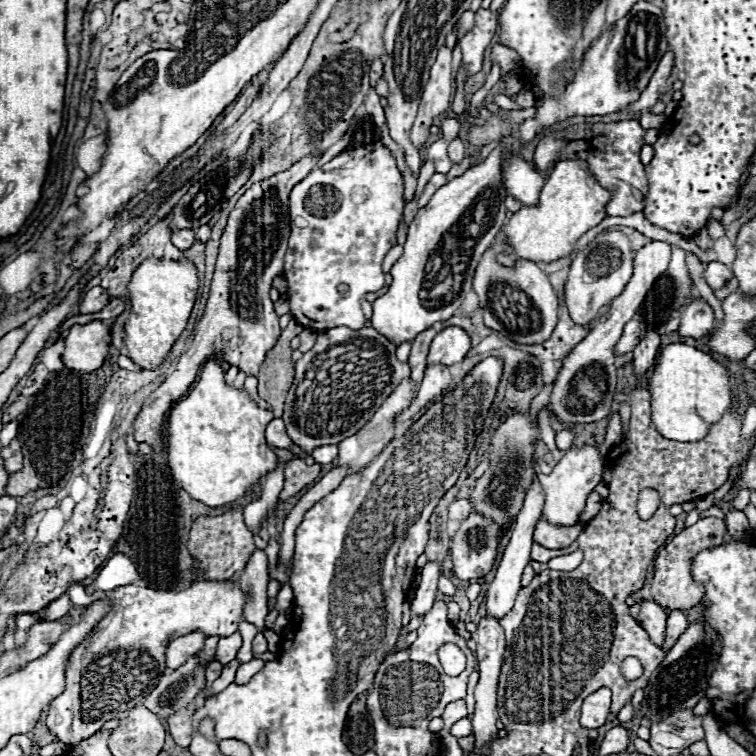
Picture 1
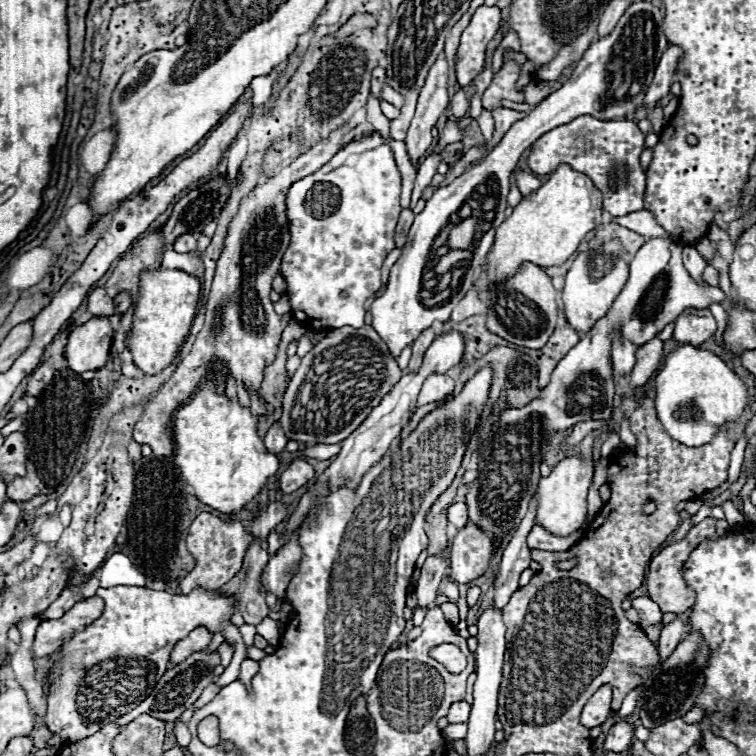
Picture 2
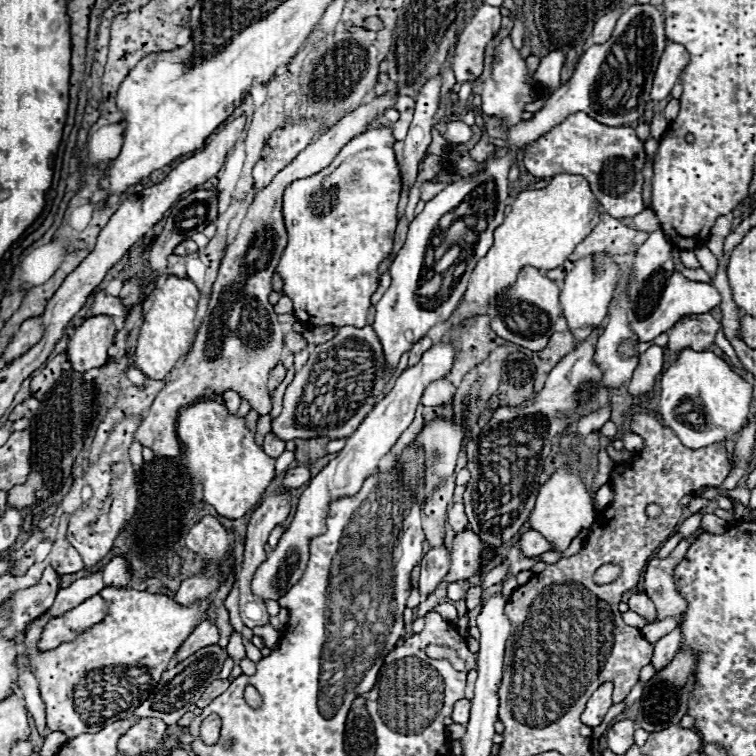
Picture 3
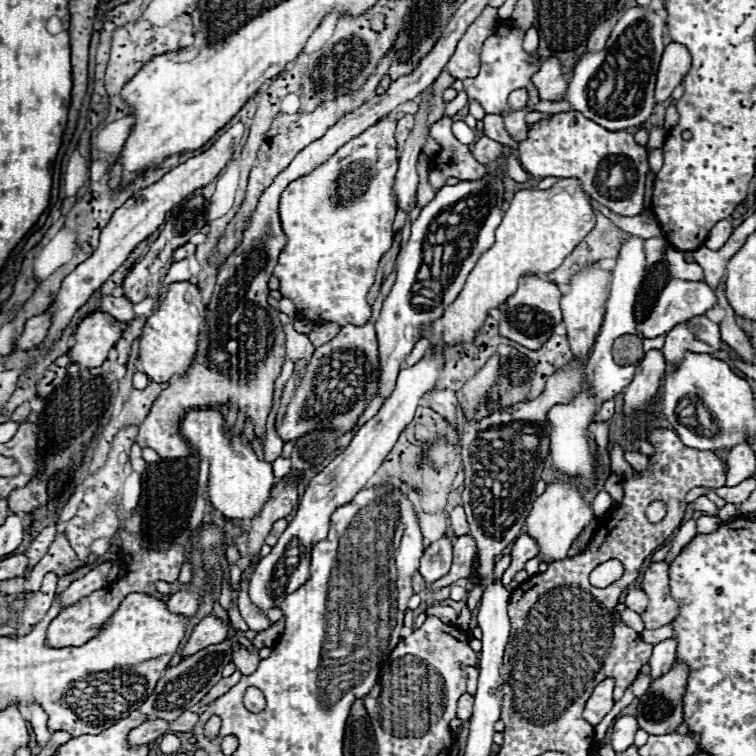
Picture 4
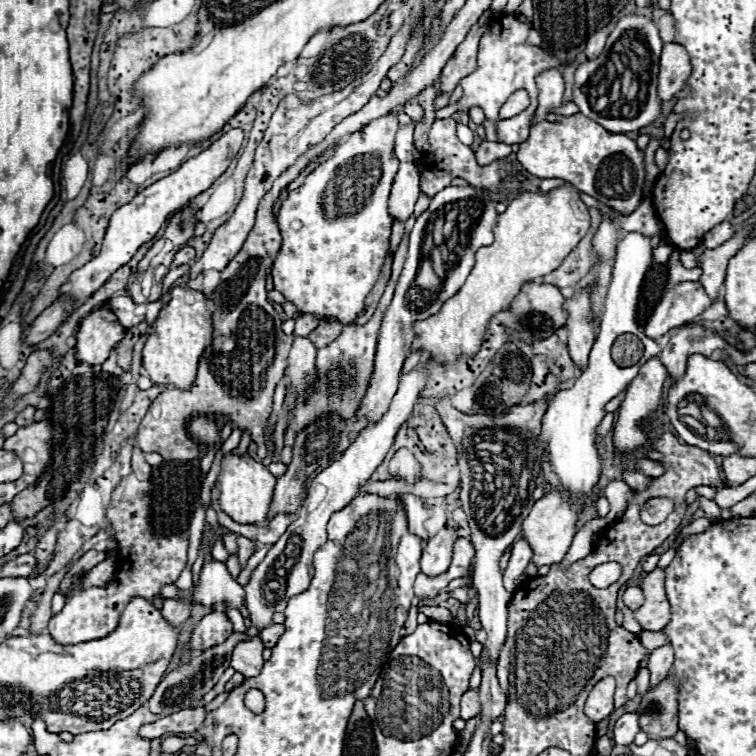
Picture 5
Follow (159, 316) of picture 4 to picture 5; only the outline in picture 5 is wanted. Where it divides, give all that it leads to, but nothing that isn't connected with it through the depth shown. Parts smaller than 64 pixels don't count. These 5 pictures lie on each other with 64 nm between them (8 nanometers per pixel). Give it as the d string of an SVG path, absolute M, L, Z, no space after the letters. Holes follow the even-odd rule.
M174 286L170 302L160 310L158 318L148 328L148 338L142 350L142 368L156 384L172 384L176 388L190 388L196 378L200 354L210 344L212 322L206 316L206 298L202 292L188 286Z

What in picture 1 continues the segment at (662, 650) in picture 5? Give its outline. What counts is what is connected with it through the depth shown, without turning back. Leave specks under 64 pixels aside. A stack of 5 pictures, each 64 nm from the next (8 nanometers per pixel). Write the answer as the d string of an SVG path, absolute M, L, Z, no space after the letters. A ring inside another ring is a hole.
M672 610L668 614L668 626L666 626L666 638L664 638L664 650L668 652L674 642L678 640L678 636L688 628L688 620L686 620L686 614L682 610Z

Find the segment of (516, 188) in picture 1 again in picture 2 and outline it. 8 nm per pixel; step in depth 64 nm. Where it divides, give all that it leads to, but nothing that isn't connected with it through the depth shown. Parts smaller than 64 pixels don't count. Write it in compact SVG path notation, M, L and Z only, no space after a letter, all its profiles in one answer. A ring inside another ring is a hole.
M514 170L512 176L514 176L514 184L518 186L518 190L520 190L522 196L530 196L532 192L536 192L542 186L542 180L536 174L532 174L532 172Z

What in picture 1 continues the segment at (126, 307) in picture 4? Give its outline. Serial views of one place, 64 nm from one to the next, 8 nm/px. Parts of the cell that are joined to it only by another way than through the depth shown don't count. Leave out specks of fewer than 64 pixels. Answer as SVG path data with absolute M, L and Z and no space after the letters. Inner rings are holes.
M94 286L82 296L78 306L80 306L80 314L90 314L90 312L100 312L106 304L108 304L106 290L100 286Z

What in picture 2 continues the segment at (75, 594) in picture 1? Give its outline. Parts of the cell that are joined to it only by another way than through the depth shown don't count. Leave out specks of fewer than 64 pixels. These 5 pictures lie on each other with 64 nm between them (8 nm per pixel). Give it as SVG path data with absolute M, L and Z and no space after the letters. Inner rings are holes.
M144 586L98 588L96 594L106 602L104 614L62 646L54 668L56 682L52 686L52 694L48 696L46 726L50 732L58 734L62 742L72 744L74 740L92 736L102 726L114 722L118 716L128 714L142 700L146 700L146 696L150 696L150 692L168 668L172 646L178 640L186 638L194 628L204 626L212 634L220 632L228 642L236 642L236 656L232 656L232 662L220 674L216 684L226 686L238 678L240 664L244 660L244 644L238 628L230 622L236 608L234 596L224 596L218 590L206 592L202 588L194 588L194 592L190 594L170 594L164 590L150 590ZM108 704L124 704L128 710L124 706ZM80 708L90 708L90 712L108 710L108 718L104 712L90 718L82 714Z

